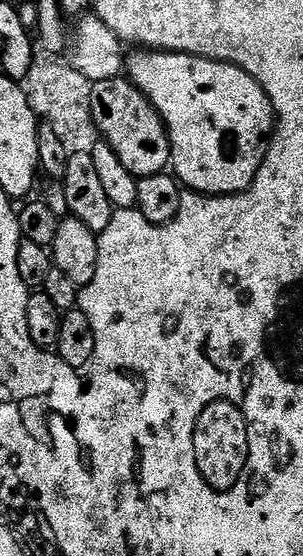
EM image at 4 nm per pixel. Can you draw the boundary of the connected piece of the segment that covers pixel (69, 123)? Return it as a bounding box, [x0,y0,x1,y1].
[28,49,100,155]

